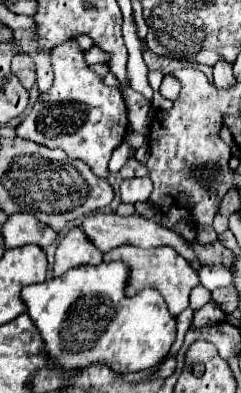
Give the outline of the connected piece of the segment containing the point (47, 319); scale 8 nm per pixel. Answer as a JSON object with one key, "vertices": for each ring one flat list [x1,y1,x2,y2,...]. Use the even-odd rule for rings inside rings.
{"vertices":[[109,261,109,263,99,263,95,267,73,267,71,271,67,271,63,277,55,277,55,279,49,279,49,281,43,281,43,283,35,283,35,285,29,285,29,287,23,287,21,295,23,295,23,301,27,305,27,313,31,315,31,319,35,321,43,341,45,341,45,349,49,353,49,357,53,359,53,365,55,367,63,367,65,371,73,373,81,367,87,367,89,363,95,363,95,361,105,361,111,369,115,371,143,371,143,369,151,369,155,367,171,349,171,345,175,343,175,317,169,313,167,309,167,303,163,301,161,295,154,295,154,289,143,289,135,295,135,297,127,297,125,295,125,285,129,277,129,268,123,261]]}

